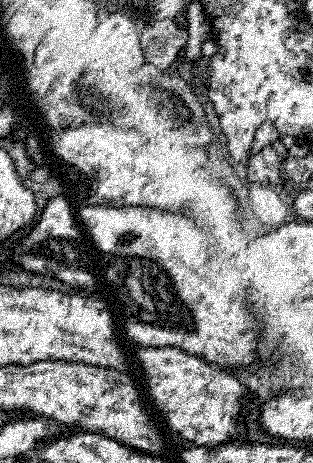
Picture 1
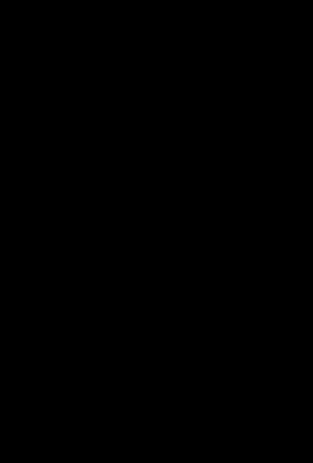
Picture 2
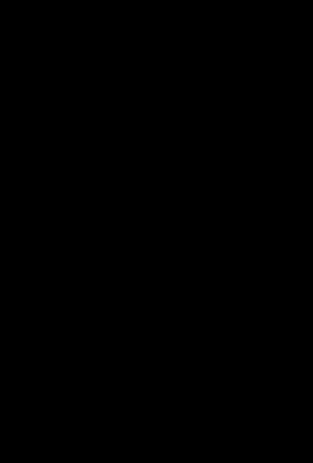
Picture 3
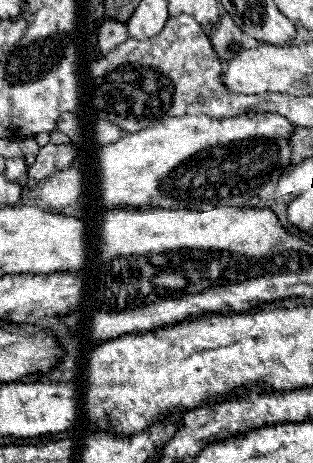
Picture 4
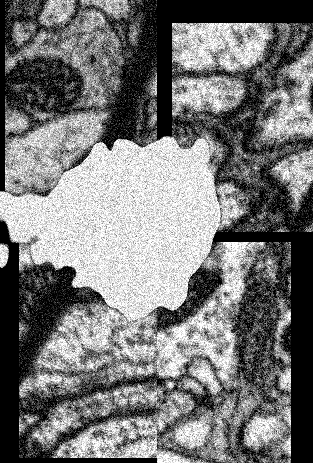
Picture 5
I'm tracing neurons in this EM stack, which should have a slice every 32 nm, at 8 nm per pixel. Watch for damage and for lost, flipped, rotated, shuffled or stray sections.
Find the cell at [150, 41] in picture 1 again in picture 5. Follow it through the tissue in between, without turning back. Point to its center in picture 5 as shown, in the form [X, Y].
[23, 31]

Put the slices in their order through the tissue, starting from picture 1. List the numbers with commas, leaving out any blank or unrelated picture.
1, 4, 5

